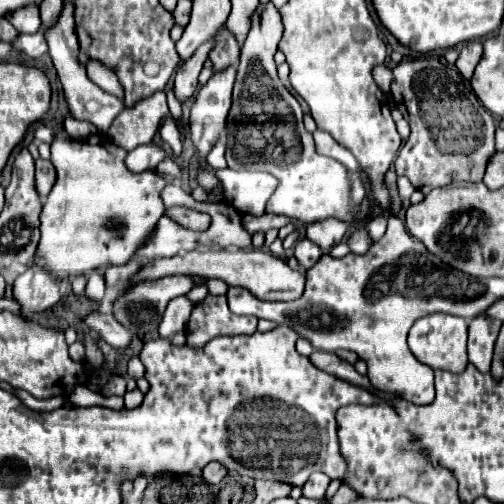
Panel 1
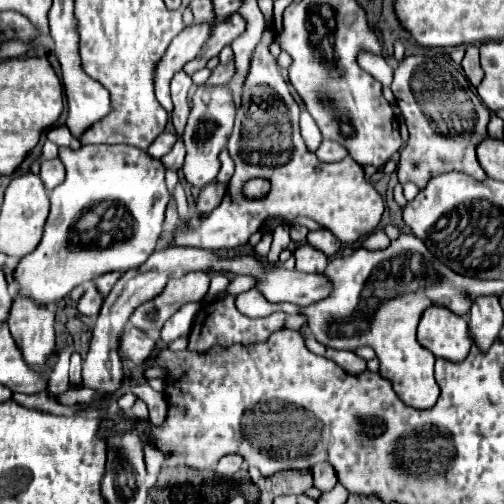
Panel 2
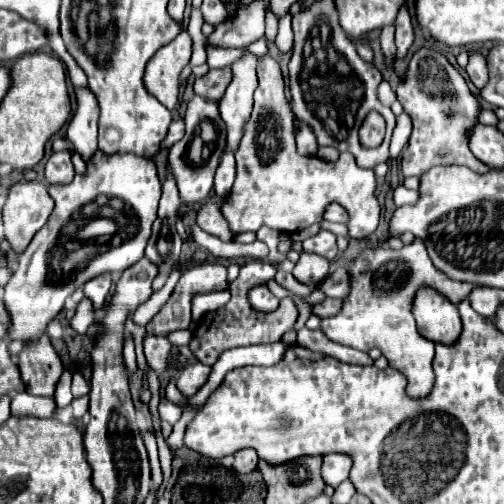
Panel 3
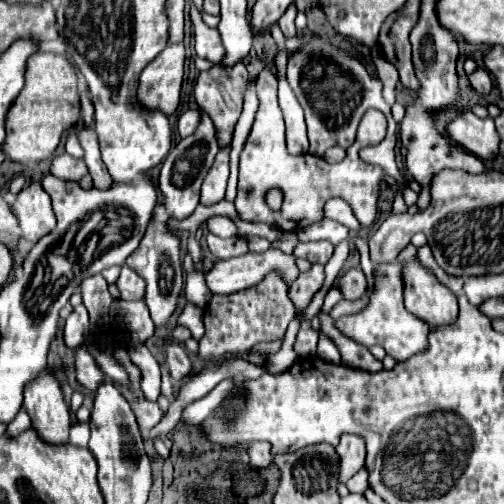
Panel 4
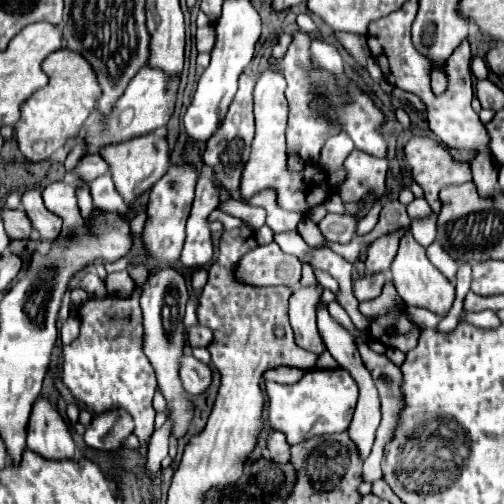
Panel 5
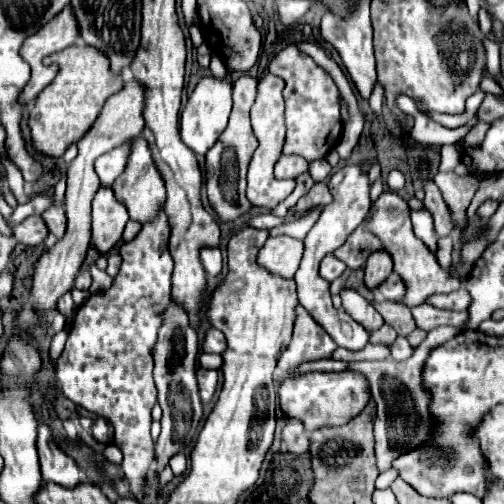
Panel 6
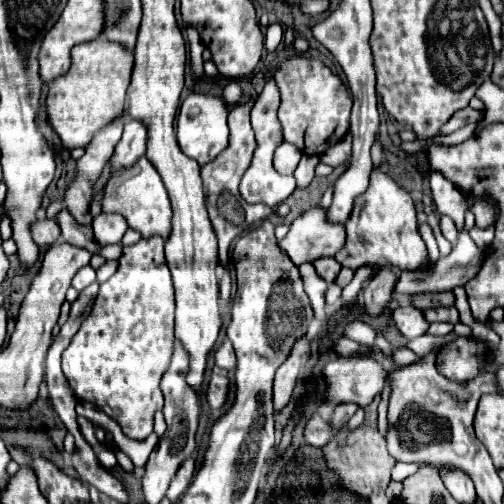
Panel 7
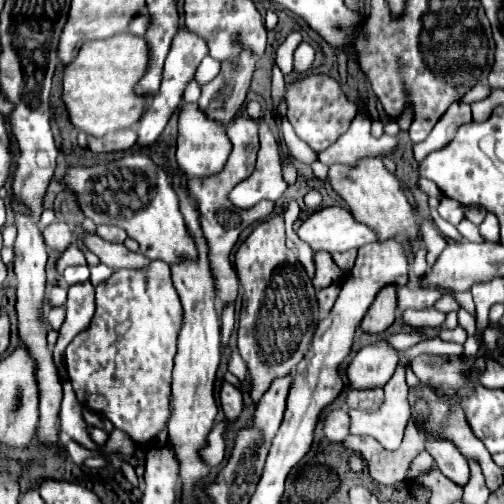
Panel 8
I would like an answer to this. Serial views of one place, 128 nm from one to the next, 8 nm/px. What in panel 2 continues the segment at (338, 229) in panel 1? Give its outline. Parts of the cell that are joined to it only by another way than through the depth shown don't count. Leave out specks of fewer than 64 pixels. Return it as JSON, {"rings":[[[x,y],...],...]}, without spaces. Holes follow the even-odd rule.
{"rings":[[[316,230],[316,232],[310,232],[308,234],[308,244],[322,250],[326,256],[334,256],[340,252],[342,248],[342,242],[336,240],[336,236],[328,230]]]}

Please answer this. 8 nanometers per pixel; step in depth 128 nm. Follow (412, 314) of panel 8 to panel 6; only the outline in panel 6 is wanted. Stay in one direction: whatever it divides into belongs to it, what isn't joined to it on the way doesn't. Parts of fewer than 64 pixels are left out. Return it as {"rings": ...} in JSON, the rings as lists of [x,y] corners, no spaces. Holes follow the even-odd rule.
{"rings":[[[374,302],[372,304],[384,318],[386,324],[390,324],[400,336],[408,336],[416,324],[412,320],[412,314],[410,314],[410,308],[402,302]]]}

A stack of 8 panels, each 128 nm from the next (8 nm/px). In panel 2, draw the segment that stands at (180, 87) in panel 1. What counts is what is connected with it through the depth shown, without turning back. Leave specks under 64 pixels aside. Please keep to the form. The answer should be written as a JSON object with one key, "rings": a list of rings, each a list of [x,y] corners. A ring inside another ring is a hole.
{"rings":[[[232,14],[228,20],[216,24],[216,26],[212,28],[210,38],[204,42],[200,54],[198,54],[192,62],[188,62],[188,64],[184,66],[184,72],[188,72],[188,76],[192,76],[196,70],[204,68],[210,58],[218,56],[224,46],[228,46],[234,38],[238,38],[238,36],[244,32],[244,26],[246,26],[246,24],[244,24],[244,18],[242,18],[240,14]]]}

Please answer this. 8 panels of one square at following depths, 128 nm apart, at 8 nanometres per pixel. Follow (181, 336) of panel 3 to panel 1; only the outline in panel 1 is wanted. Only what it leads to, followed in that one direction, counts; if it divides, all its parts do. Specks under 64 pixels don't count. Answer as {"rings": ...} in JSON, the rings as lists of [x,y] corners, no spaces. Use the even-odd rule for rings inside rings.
{"rings":[[[180,296],[176,300],[170,300],[168,302],[168,308],[164,310],[164,316],[162,316],[162,322],[160,322],[160,336],[174,336],[176,332],[182,332],[188,324],[188,318],[190,318],[190,312],[192,312],[192,304],[188,302],[188,298]]]}

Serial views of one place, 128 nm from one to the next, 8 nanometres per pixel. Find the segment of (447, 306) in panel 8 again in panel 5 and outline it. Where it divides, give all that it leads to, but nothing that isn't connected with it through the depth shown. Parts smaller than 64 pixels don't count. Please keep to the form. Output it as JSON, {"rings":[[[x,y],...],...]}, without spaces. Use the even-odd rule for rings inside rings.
{"rings":[[[408,308],[408,314],[412,316],[412,320],[414,320],[420,328],[428,328],[428,326],[436,328],[436,326],[438,326],[438,322],[442,320],[440,316],[432,314],[432,312],[424,310],[424,308]],[[484,310],[484,312],[466,312],[466,316],[462,314],[460,318],[468,320],[470,324],[474,326],[480,326],[480,328],[498,328],[500,326],[500,318],[492,312],[492,310]]]}

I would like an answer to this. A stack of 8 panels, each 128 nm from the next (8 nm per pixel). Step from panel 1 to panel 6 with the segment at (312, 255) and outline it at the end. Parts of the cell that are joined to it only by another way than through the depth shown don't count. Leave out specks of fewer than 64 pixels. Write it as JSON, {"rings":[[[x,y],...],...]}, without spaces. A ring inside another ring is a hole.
{"rings":[[[296,306],[296,322],[294,322],[294,336],[288,346],[288,350],[280,356],[278,368],[290,370],[292,366],[306,362],[306,360],[320,360],[328,358],[336,350],[336,344],[332,338],[322,330],[316,320],[308,312],[304,312],[304,306]]]}

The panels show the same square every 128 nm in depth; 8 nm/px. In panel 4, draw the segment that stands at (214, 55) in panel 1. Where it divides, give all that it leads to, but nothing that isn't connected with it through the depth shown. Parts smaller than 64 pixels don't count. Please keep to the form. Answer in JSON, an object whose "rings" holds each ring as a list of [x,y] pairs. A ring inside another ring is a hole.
{"rings":[[[242,62],[236,64],[236,68],[232,68],[232,72],[224,72],[224,68],[212,66],[210,70],[200,72],[200,76],[196,80],[196,86],[194,86],[196,102],[200,108],[204,108],[210,114],[210,118],[218,130],[220,148],[224,148],[232,140],[234,126],[236,126],[238,116],[242,112],[242,94],[244,94],[246,82],[248,82],[248,72],[246,72],[246,66]]]}

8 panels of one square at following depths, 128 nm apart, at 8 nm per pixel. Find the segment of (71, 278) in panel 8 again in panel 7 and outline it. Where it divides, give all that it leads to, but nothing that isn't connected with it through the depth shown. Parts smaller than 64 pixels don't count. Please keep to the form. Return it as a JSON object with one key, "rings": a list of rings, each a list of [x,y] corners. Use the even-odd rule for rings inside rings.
{"rings":[[[84,266],[84,268],[74,276],[72,286],[80,292],[80,290],[84,290],[86,286],[90,286],[92,282],[96,282],[96,272],[94,272],[92,266]]]}

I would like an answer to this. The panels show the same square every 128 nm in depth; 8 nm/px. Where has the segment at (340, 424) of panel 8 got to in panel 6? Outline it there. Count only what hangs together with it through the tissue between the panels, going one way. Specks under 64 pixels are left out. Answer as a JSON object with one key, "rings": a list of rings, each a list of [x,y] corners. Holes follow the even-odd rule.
{"rings":[[[290,420],[284,426],[284,430],[282,430],[282,444],[292,454],[304,454],[304,452],[308,452],[310,442],[308,442],[308,436],[304,432],[304,426],[300,422],[296,422],[296,420]]]}

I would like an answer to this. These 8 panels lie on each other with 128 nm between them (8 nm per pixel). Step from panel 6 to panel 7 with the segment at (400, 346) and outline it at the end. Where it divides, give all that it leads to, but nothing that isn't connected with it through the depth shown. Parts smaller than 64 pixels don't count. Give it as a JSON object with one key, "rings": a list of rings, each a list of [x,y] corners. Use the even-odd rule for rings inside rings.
{"rings":[[[450,332],[448,336],[440,336],[440,338],[424,334],[424,336],[418,336],[418,338],[408,340],[408,342],[406,342],[406,348],[410,348],[410,350],[412,350],[414,354],[418,354],[418,356],[424,356],[424,354],[428,354],[428,352],[430,352],[432,344],[446,344],[446,342],[454,340],[454,338],[456,338],[456,334],[454,334],[454,332]]]}

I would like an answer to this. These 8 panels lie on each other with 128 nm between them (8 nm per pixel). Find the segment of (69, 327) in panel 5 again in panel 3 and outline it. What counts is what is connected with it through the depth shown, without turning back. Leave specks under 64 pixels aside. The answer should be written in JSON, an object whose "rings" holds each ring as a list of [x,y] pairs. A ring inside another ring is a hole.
{"rings":[[[84,298],[78,306],[76,306],[76,314],[74,318],[70,320],[70,326],[78,332],[78,334],[84,334],[92,324],[94,324],[94,318],[96,318],[96,308],[92,308],[92,302],[88,298]]]}

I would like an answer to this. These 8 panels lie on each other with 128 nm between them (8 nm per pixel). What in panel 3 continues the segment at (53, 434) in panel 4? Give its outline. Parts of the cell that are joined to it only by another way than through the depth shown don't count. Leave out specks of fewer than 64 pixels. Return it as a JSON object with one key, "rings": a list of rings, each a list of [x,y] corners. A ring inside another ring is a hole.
{"rings":[[[44,334],[36,344],[24,344],[18,358],[18,368],[26,384],[26,392],[34,396],[52,396],[64,364],[56,354],[50,338]]]}

